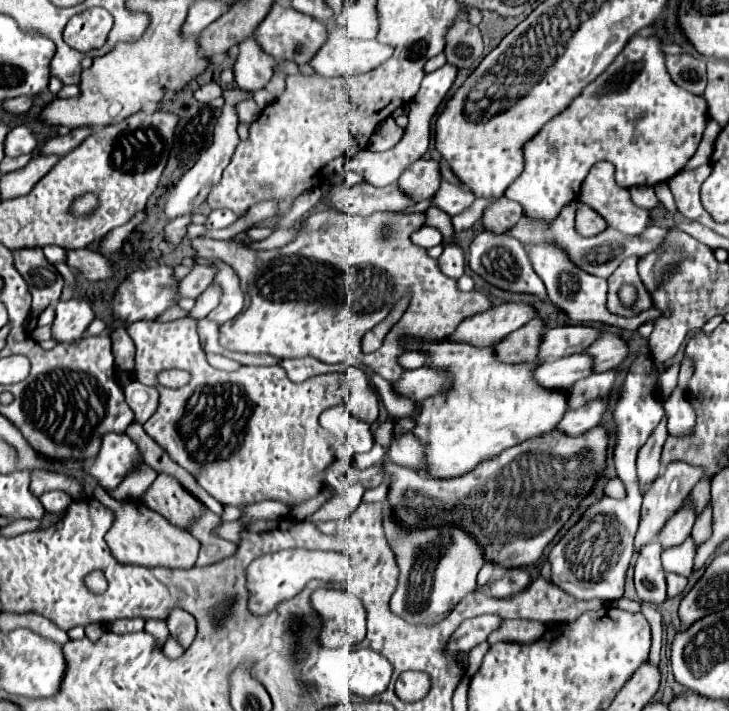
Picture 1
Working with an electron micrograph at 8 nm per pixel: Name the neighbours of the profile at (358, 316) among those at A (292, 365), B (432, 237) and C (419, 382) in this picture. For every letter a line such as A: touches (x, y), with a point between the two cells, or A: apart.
A: touches (303, 356)
B: touches (416, 245)
C: touches (399, 376)

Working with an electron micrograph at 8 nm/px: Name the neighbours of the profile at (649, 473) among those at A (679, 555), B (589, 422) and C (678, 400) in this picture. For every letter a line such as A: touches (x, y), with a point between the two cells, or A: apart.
A: apart
B: apart
C: touches (666, 424)

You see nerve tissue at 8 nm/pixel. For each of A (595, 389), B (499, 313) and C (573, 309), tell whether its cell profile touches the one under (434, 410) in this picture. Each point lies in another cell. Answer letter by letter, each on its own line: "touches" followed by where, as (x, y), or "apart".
A: touches (567, 399)
B: touches (470, 343)
C: apart

